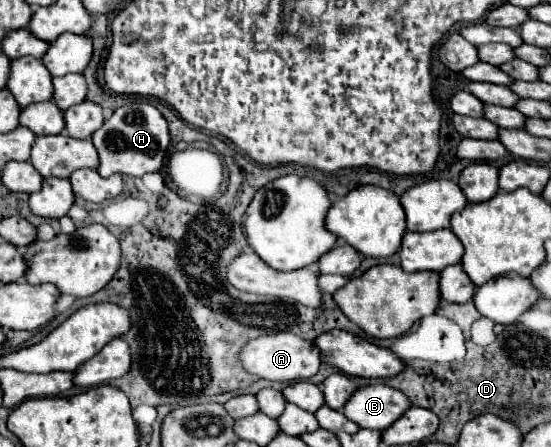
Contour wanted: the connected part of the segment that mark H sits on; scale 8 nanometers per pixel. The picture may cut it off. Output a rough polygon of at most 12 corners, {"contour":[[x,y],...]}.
{"contour":[[154,105],[118,107],[92,143],[98,173],[164,167],[170,135]]}

